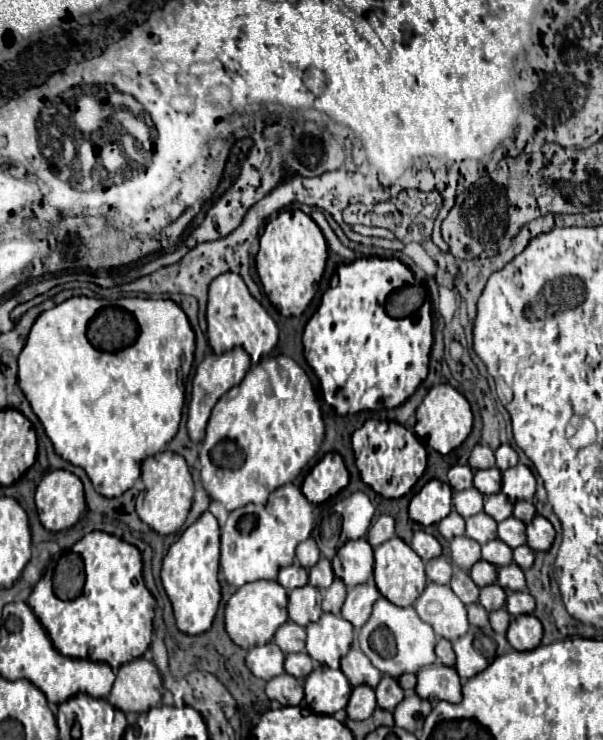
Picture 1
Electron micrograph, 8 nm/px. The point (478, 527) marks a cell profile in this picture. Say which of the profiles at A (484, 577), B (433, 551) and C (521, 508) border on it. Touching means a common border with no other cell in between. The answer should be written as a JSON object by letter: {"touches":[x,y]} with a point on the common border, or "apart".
{"A":"apart","B":"apart","C":"apart"}

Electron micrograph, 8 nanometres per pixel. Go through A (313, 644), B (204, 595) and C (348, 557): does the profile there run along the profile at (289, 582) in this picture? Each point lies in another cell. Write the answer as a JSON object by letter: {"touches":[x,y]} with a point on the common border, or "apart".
{"A":"apart","B":"apart","C":"apart"}

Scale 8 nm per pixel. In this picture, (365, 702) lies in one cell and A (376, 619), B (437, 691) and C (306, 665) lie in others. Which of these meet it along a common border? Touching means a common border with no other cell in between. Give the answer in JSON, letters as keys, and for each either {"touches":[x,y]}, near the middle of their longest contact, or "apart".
{"A":"apart","B":"apart","C":"apart"}

